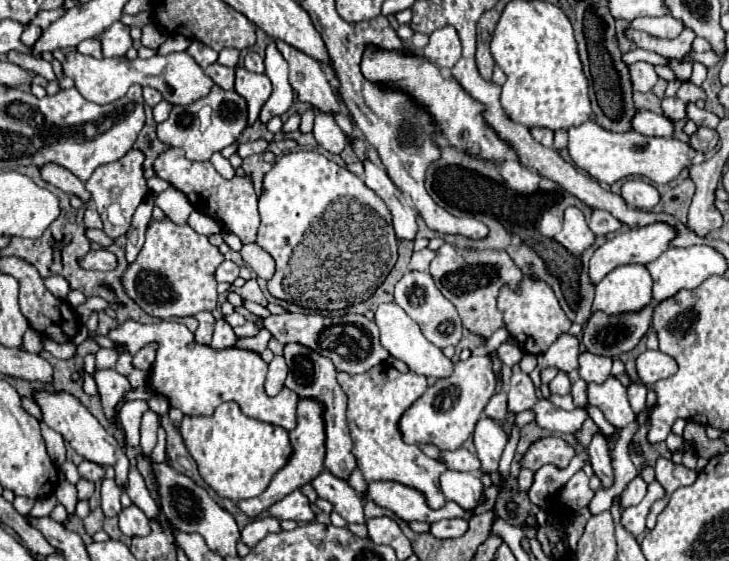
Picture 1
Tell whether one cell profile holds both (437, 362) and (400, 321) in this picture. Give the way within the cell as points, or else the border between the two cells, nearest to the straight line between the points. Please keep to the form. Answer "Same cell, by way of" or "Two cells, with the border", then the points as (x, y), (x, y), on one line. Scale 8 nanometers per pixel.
Same cell, by way of (409, 349)

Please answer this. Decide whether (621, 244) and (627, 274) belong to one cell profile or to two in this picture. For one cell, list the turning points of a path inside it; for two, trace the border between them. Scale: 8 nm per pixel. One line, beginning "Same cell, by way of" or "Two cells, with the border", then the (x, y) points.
Two cells, with the border (595, 284), (602, 281), (610, 271), (620, 267), (620, 265), (630, 263), (646, 265)

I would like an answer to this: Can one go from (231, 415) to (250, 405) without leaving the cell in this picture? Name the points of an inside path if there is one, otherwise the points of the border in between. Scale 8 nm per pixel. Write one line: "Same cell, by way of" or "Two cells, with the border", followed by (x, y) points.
Two cells, with the border (185, 416), (212, 416), (222, 403), (236, 402), (244, 415), (271, 423), (272, 425), (279, 425), (289, 432)

